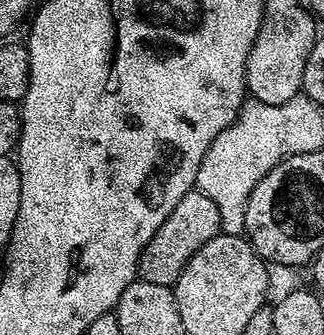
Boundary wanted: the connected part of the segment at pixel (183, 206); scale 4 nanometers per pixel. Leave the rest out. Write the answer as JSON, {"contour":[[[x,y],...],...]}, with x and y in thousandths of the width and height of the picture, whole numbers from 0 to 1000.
{"contour":[[[605,561],[583,567],[556,597],[556,609],[543,609],[543,621],[519,633],[519,657],[506,657],[494,681],[481,681],[481,704],[457,716],[426,779],[426,830],[457,848],[534,857],[556,812],[568,812],[580,776],[593,776],[593,764],[605,764],[605,752],[617,752],[617,740],[642,728],[642,716],[664,710],[682,681],[679,627],[667,621],[667,609],[654,609],[654,597],[630,585],[630,573]]]}

